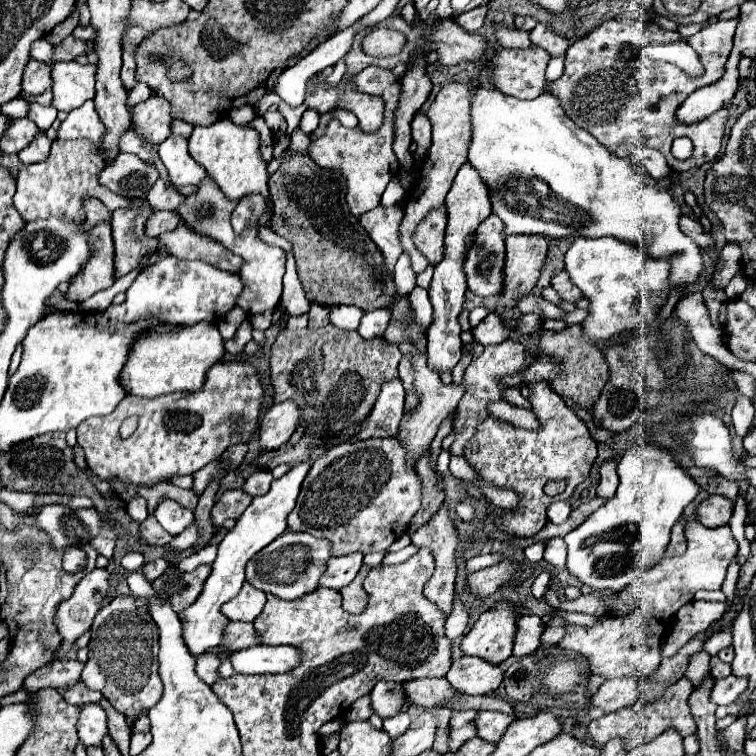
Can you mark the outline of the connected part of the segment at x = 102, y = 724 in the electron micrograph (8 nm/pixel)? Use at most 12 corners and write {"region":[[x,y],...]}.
{"region":[[99,703],[81,705],[81,743],[101,745],[107,715]]}

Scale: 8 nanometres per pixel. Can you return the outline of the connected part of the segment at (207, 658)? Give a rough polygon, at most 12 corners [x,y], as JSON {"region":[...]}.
{"region":[[213,653],[197,657],[197,675],[207,685],[217,679],[219,657]]}

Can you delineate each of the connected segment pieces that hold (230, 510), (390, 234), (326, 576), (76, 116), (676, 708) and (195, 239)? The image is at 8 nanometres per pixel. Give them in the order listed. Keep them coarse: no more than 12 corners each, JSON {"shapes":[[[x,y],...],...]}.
{"shapes":[[[241,489],[223,493],[211,511],[219,529],[225,519],[237,519],[251,497]],[[375,207],[361,225],[385,257],[385,269],[403,253],[397,229],[401,207]],[[363,555],[331,557],[319,579],[321,587],[349,585]],[[93,101],[69,111],[57,139],[89,139],[101,149],[105,127]],[[683,677],[657,701],[591,721],[587,733],[601,749],[609,739],[627,751],[671,727],[681,737],[697,725],[687,705],[691,681]],[[179,225],[157,239],[167,255],[239,273],[241,257]]]}

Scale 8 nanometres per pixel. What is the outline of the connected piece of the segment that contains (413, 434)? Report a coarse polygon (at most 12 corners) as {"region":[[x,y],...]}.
{"region":[[412,341],[417,409],[403,413],[397,439],[415,469],[463,385],[443,384]]}

